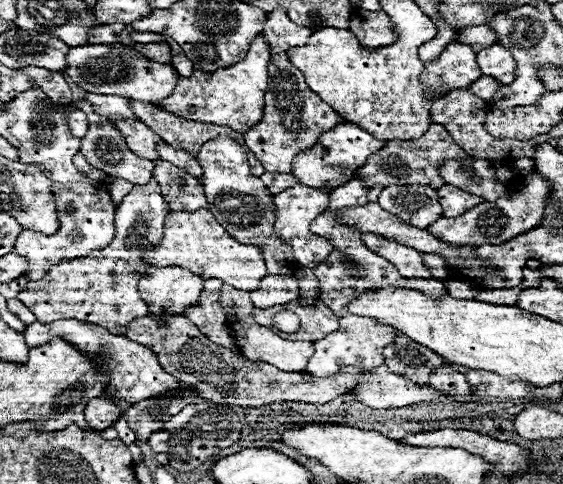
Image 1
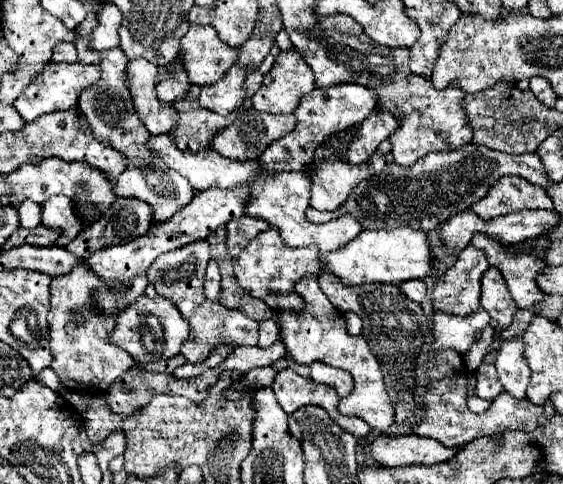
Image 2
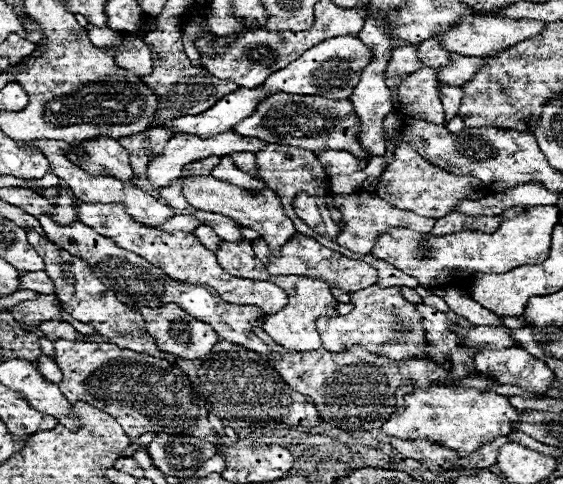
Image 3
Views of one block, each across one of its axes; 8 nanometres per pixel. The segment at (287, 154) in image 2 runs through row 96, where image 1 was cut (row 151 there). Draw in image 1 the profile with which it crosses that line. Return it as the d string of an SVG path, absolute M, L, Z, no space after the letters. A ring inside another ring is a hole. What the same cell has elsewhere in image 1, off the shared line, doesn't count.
M340 124L340 126L334 126L332 130L320 134L320 138L314 146L310 146L308 150L304 150L302 154L298 154L292 160L292 174L298 178L300 184L328 194L330 190L350 182L352 174L360 166L364 166L368 156L372 156L382 146L384 146L382 140L376 140L372 134L360 130L356 124Z

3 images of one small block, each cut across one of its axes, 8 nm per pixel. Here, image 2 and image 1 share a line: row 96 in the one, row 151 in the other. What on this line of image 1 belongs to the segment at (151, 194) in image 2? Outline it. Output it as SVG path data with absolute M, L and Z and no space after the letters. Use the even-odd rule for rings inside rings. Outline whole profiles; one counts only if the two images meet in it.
M78 100L76 102L78 108L82 108L86 114L88 114L88 134L84 136L82 140L82 148L80 148L80 154L88 160L88 164L92 164L94 168L114 176L114 178L124 178L132 184L148 184L150 178L152 178L152 170L154 170L154 162L148 162L146 158L140 158L136 154L132 154L126 146L126 140L124 136L120 134L120 130L106 118L98 116L94 110L92 110L92 104L86 102L86 100Z

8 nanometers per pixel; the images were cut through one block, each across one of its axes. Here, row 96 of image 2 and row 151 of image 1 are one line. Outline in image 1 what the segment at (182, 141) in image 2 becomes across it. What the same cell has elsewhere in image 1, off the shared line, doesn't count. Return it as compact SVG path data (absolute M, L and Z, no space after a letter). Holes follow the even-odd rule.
M132 102L134 112L138 114L138 118L146 124L152 126L152 130L170 146L180 148L190 152L192 156L198 154L200 146L212 138L216 138L218 134L228 134L230 138L238 140L240 144L244 144L242 134L230 130L228 126L216 126L216 124L202 124L202 122L188 122L188 120L180 120L174 114L168 114L164 110L160 110L160 106L154 106L150 102Z

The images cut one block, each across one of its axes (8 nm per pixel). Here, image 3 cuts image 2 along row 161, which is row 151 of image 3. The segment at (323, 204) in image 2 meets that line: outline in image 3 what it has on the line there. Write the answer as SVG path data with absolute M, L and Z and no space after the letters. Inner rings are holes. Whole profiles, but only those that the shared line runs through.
M324 150L318 154L320 162L324 164L324 170L328 176L336 174L354 174L364 168L366 162L358 160L356 156L344 152L344 150Z

